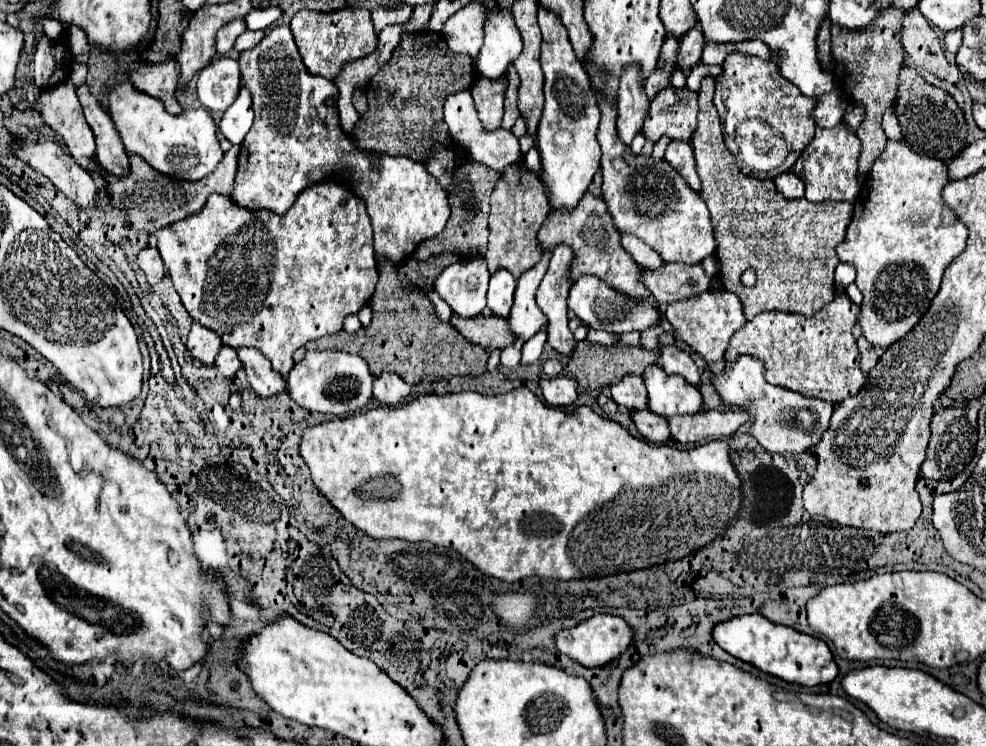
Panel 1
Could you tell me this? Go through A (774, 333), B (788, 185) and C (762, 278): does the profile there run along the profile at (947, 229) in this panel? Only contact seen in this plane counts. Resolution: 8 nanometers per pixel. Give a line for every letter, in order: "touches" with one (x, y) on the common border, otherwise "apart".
A: touches (858, 314)
B: apart
C: touches (845, 233)

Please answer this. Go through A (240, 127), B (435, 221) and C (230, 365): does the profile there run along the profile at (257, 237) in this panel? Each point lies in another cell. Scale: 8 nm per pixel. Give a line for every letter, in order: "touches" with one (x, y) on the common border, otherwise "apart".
A: apart
B: touches (302, 192)
C: touches (229, 346)

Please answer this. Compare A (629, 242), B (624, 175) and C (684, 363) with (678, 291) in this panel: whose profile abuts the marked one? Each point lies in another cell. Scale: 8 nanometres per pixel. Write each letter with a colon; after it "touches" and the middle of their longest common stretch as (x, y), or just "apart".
A: touches (651, 266)
B: touches (682, 263)
C: apart

